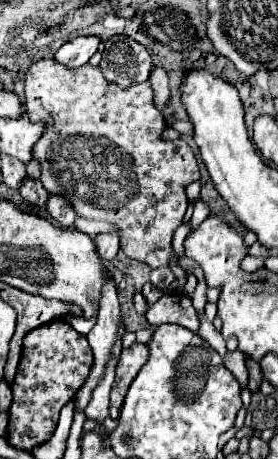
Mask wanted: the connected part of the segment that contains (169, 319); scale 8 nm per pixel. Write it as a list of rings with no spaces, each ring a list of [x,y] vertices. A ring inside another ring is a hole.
[[[180,290],[164,292],[160,296],[160,300],[148,308],[146,320],[152,326],[178,324],[192,332],[198,332],[198,328],[200,328],[200,318],[196,314],[196,308],[192,306],[192,300]]]

